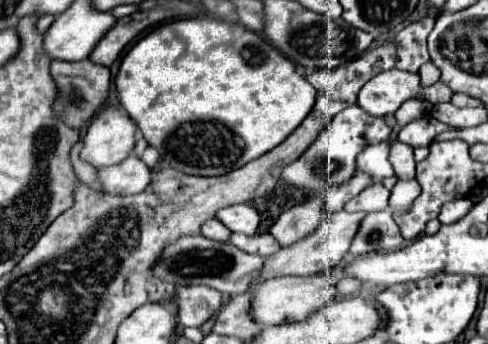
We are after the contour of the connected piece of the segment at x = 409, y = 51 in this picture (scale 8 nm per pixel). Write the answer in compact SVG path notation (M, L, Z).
M424 18L422 22L414 22L406 26L394 42L398 44L398 64L396 68L408 70L408 72L418 72L418 68L424 62L430 62L428 50L426 50L426 36L430 34L434 26L434 18Z

